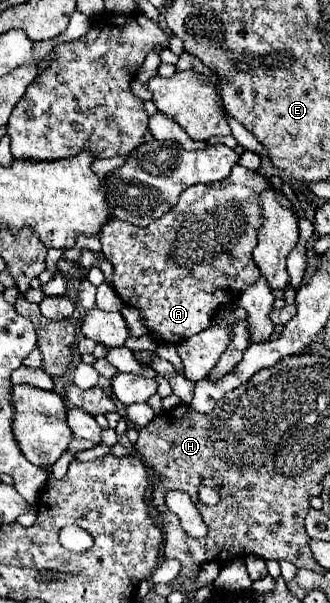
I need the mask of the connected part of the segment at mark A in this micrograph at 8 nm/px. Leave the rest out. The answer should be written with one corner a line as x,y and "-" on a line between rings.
235,165
229,177
211,185
193,185
181,193
177,205
165,213
161,219
153,221
147,229
139,229
131,223
109,219
99,231
101,251
107,261
113,265
111,287
119,295
119,299
135,307
143,323
147,325
151,337
159,345
177,345
177,341
185,341
191,335
207,329
211,319
225,305
233,305
239,301
239,293
259,281
261,273
251,257
257,245
257,231
263,225
263,209
259,209
259,193
271,187
269,179
257,171
249,171
245,167

